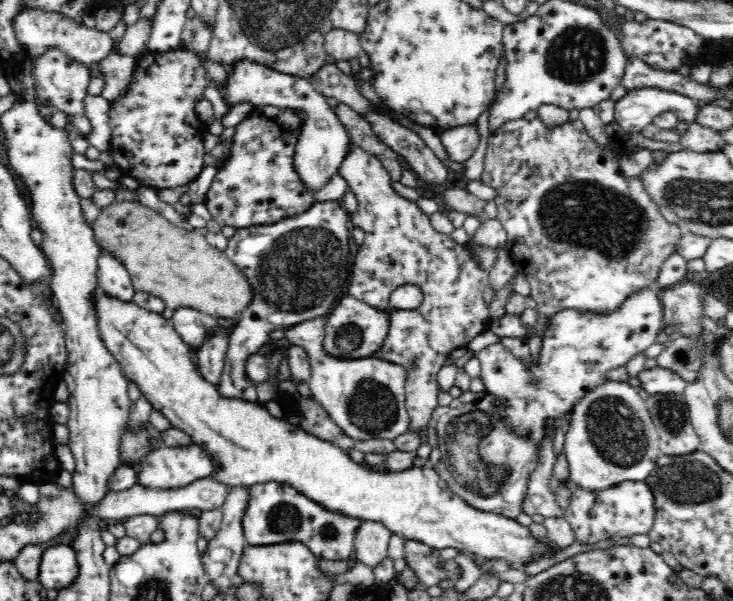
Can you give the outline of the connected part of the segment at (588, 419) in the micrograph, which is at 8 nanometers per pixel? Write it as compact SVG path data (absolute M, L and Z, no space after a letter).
M606 381L604 384L600 384L600 386L592 388L586 396L582 396L580 400L576 400L576 402L574 402L574 406L572 406L572 410L570 410L568 418L569 426L568 430L566 430L566 433L564 434L563 453L565 454L568 465L568 479L576 483L576 487L580 487L590 492L600 492L601 490L612 488L614 485L624 483L626 481L642 481L642 476L648 476L648 474L642 474L642 472L646 472L646 470L642 470L642 464L652 462L652 466L654 466L657 461L658 446L656 446L656 444L658 444L658 436L656 436L656 432L654 432L655 426L652 426L653 420L647 408L646 400L638 394L638 387L628 385L626 381Z

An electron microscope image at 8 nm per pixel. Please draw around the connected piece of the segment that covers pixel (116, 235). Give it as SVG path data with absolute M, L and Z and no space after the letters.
M110 204L108 208L101 210L91 227L99 246L103 246L103 250L111 252L112 256L125 264L135 290L157 296L168 308L190 308L216 318L230 319L240 316L252 302L253 286L224 251L214 248L199 232L178 227L162 214L142 204Z

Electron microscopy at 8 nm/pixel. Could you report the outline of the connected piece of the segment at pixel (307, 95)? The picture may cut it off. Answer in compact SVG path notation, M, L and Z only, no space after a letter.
M238 61L238 64L229 70L228 86L222 90L221 94L226 99L225 102L230 105L229 108L248 102L255 107L272 106L305 112L304 130L294 146L292 162L300 177L300 183L306 187L306 190L312 193L319 191L337 172L342 158L346 156L350 145L353 144L333 108L326 103L323 94L310 80L286 76L252 61Z

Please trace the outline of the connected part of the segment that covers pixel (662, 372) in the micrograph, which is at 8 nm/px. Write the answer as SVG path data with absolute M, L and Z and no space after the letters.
M660 365L644 368L635 377L640 381L639 386L650 395L683 394L687 385L677 372L662 368Z

